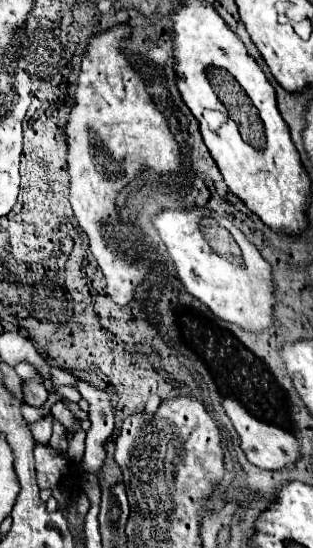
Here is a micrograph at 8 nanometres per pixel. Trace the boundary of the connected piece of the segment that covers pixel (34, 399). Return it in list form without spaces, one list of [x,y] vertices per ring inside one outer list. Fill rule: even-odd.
[[[31,379],[23,381],[23,391],[25,391],[25,403],[29,405],[45,405],[47,403],[47,389],[43,387],[41,379]]]

